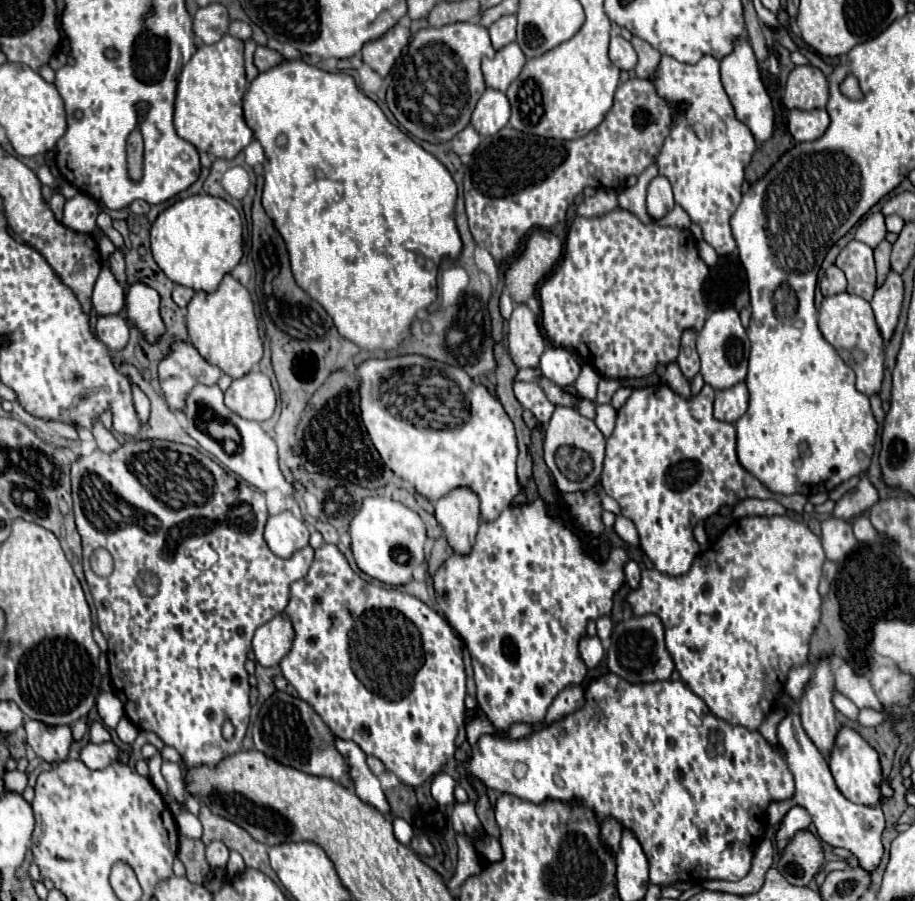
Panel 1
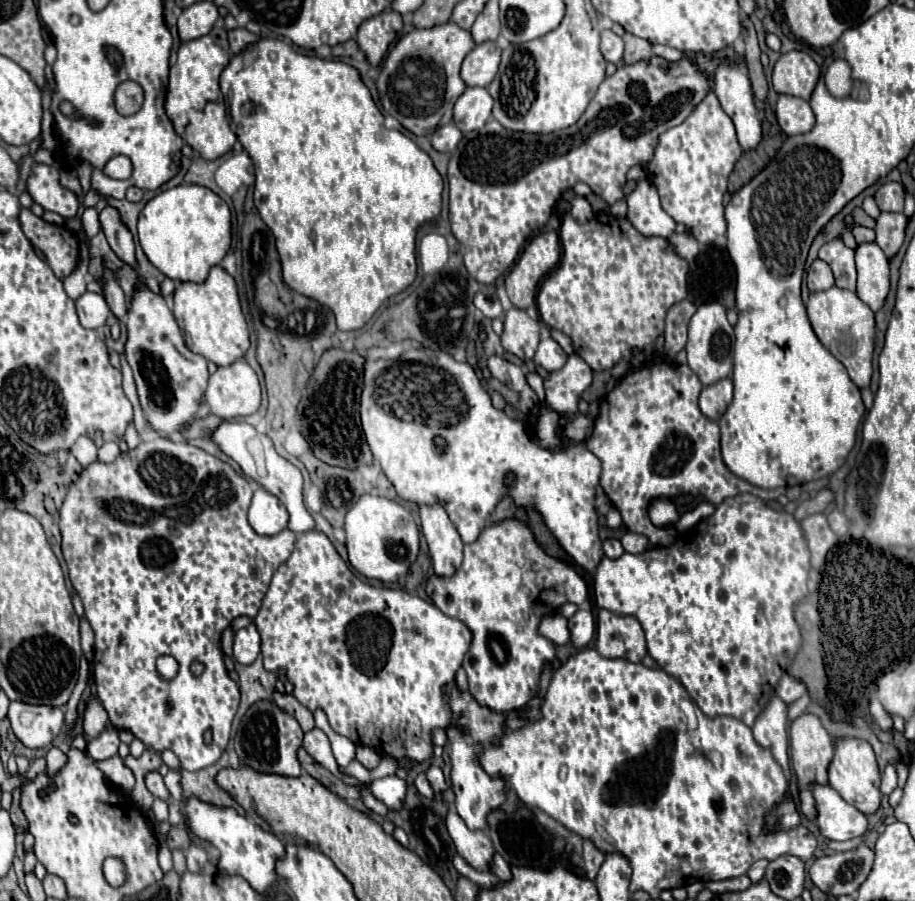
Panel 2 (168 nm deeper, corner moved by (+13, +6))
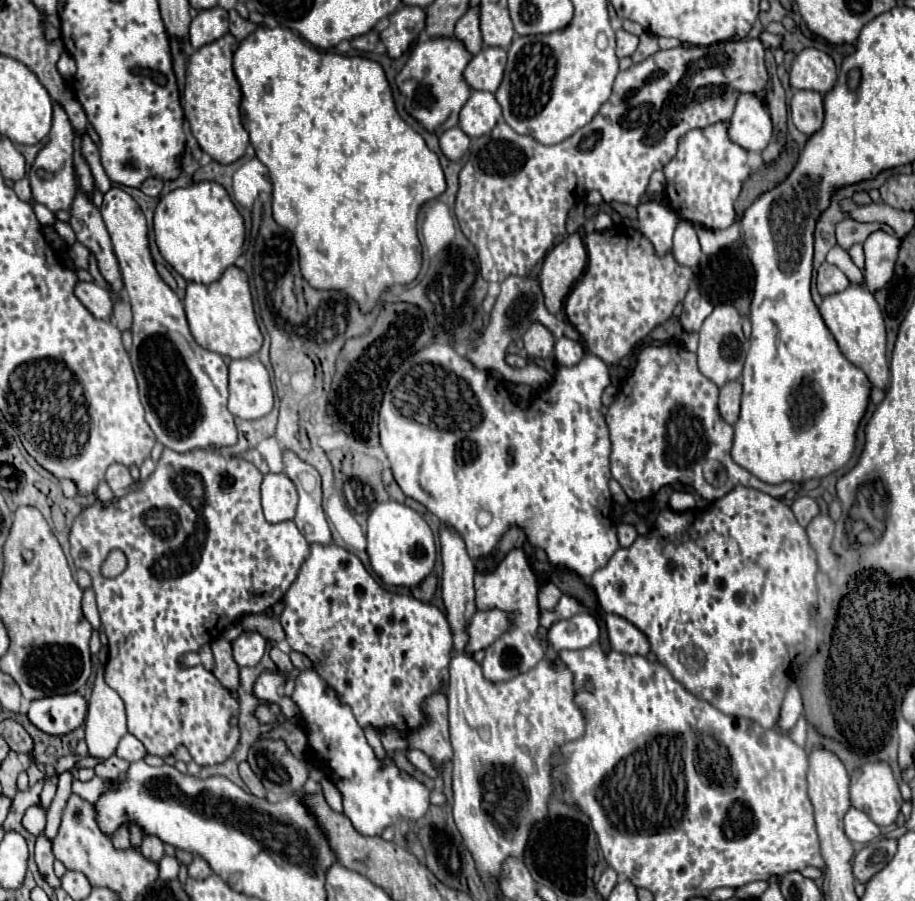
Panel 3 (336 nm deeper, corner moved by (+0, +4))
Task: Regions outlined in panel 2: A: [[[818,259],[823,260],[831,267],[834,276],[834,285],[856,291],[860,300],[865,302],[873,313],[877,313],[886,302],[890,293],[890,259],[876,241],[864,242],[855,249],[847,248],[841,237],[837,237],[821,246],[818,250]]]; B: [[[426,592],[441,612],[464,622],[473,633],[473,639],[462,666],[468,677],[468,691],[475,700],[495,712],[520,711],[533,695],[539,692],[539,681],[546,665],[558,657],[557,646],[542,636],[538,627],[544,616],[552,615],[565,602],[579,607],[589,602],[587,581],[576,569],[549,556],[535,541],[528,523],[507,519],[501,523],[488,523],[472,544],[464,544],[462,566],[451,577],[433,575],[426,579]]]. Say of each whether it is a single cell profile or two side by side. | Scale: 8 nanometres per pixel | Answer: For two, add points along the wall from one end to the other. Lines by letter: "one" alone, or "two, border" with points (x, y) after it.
A: two, border (854, 249), (856, 270), (856, 290)
B: one

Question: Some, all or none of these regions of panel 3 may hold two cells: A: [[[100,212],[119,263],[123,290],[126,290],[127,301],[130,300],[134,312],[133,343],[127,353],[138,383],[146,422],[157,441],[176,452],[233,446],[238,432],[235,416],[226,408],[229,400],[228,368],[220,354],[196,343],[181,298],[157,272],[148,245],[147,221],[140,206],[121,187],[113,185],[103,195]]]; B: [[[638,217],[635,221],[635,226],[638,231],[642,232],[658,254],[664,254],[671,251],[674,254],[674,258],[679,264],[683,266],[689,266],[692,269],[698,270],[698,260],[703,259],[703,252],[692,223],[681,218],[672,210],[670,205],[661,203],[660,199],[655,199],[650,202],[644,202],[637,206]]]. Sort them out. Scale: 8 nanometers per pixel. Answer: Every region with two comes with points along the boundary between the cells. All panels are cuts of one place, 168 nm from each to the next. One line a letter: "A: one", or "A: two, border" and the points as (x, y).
A: one
B: two, border (681, 220), (673, 232), (671, 250)

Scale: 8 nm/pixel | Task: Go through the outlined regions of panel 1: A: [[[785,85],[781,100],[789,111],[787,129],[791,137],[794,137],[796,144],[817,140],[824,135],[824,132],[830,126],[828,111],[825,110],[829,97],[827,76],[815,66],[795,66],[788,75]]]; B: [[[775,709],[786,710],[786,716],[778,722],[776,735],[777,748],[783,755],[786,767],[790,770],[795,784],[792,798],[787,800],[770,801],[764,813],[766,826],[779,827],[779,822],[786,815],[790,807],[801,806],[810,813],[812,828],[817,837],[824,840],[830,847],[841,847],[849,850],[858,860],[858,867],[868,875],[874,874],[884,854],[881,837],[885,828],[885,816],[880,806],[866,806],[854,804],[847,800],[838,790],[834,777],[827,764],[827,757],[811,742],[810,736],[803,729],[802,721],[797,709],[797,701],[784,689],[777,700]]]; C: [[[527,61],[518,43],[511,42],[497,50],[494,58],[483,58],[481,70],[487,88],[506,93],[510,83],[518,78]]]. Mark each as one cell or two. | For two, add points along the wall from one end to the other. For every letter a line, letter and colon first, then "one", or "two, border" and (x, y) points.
A: two, border (824, 109), (804, 110), (795, 108), (789, 111)
B: one
C: one

